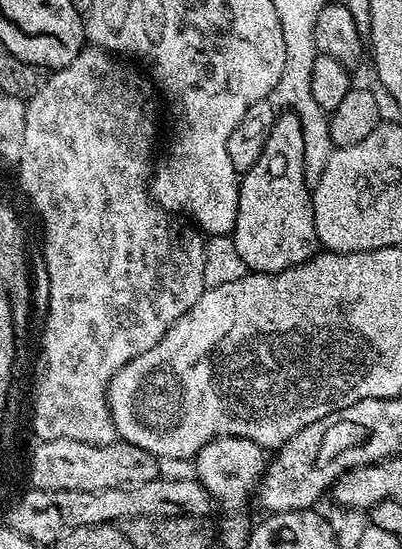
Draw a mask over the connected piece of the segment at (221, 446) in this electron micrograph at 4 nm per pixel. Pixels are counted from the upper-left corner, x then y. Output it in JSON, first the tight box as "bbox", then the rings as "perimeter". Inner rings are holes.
{"bbox":[193,437,269,512],"perimeter":[[[218,437],[213,439],[201,447],[201,451],[193,459],[193,465],[195,465],[194,476],[203,484],[205,491],[209,491],[212,502],[216,506],[223,505],[225,512],[237,512],[247,505],[247,500],[252,500],[253,494],[256,492],[259,478],[263,475],[263,470],[267,468],[269,464],[269,457],[266,453],[264,446],[253,443],[249,439],[241,439],[240,437]]]}

